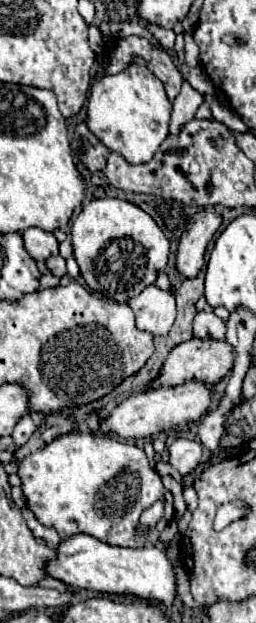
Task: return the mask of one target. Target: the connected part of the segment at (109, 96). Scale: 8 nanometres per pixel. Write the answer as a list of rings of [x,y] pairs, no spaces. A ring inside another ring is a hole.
[[[129,65],[117,75],[105,75],[91,87],[87,125],[103,145],[123,155],[129,163],[147,163],[155,155],[169,135],[169,115],[171,101],[165,87],[147,67]]]

